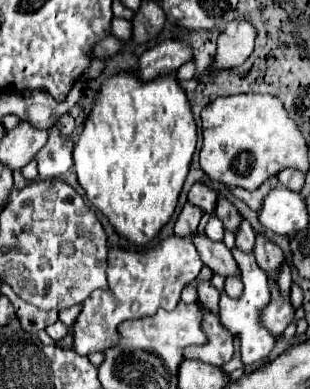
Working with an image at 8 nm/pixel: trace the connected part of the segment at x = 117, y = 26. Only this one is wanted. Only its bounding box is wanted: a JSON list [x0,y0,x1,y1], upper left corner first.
[110,17,132,41]

